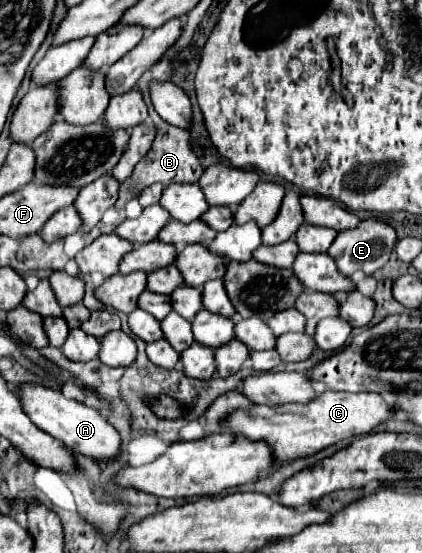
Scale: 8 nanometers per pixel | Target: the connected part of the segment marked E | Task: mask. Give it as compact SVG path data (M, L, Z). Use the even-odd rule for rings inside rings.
M365 219L355 229L339 231L335 241L331 243L327 255L337 263L339 273L345 277L353 277L357 271L361 271L365 275L373 275L377 269L381 269L389 261L395 241L397 241L397 237L395 237L393 227L389 227L387 223L375 221L375 219Z

